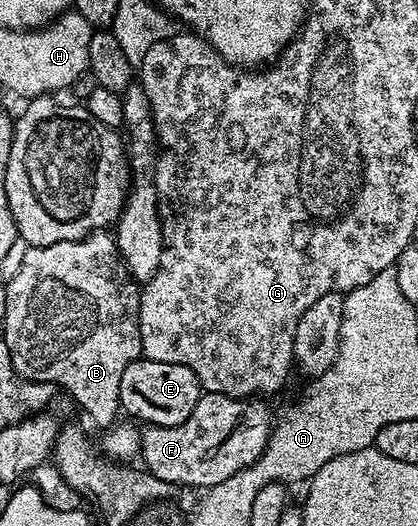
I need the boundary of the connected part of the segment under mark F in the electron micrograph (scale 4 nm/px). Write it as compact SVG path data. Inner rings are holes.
M203 393L196 404L192 416L184 420L179 426L151 426L142 430L141 461L145 469L155 474L160 480L178 486L198 486L202 482L202 469L206 461L225 444L235 437L240 423L243 421L242 413L247 403L241 398L230 398L226 394Z

